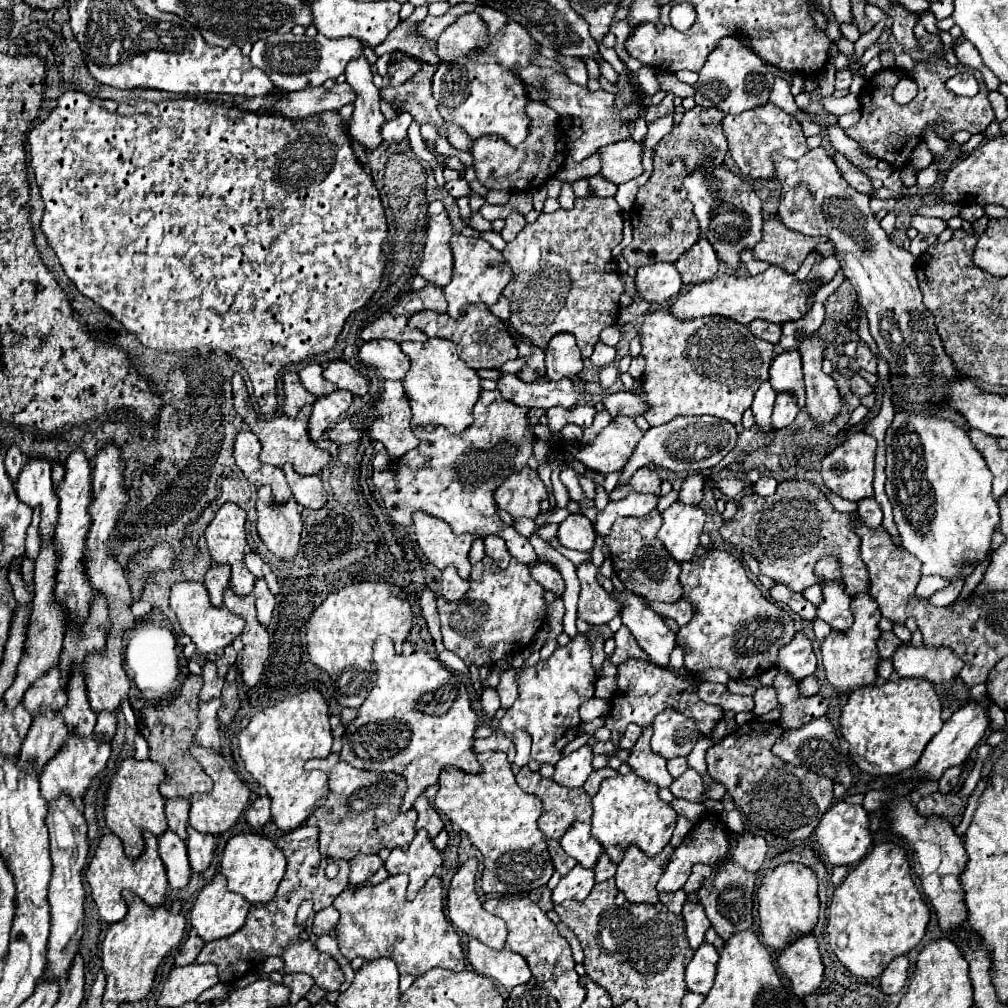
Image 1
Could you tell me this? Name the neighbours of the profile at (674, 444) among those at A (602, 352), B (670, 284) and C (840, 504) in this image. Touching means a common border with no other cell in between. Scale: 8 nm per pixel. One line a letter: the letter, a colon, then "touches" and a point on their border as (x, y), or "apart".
A: apart
B: apart
C: apart

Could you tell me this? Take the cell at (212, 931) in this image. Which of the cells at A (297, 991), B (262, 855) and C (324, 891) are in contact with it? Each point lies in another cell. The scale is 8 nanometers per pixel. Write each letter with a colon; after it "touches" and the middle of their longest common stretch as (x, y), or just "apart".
A: apart
B: touches (232, 891)
C: touches (233, 932)

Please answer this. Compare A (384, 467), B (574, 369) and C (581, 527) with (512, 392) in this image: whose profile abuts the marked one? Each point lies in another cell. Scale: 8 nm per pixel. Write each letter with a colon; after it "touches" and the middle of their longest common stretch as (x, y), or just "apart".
A: touches (511, 401)
B: touches (560, 379)
C: apart

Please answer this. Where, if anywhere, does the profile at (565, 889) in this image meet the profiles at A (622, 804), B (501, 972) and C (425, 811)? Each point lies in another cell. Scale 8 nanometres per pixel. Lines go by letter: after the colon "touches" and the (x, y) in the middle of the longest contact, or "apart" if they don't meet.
A: apart
B: apart
C: apart

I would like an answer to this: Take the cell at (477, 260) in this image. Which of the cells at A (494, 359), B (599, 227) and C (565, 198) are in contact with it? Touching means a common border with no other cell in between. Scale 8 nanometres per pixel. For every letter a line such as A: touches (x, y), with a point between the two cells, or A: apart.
A: touches (464, 307)
B: touches (508, 268)
C: apart

